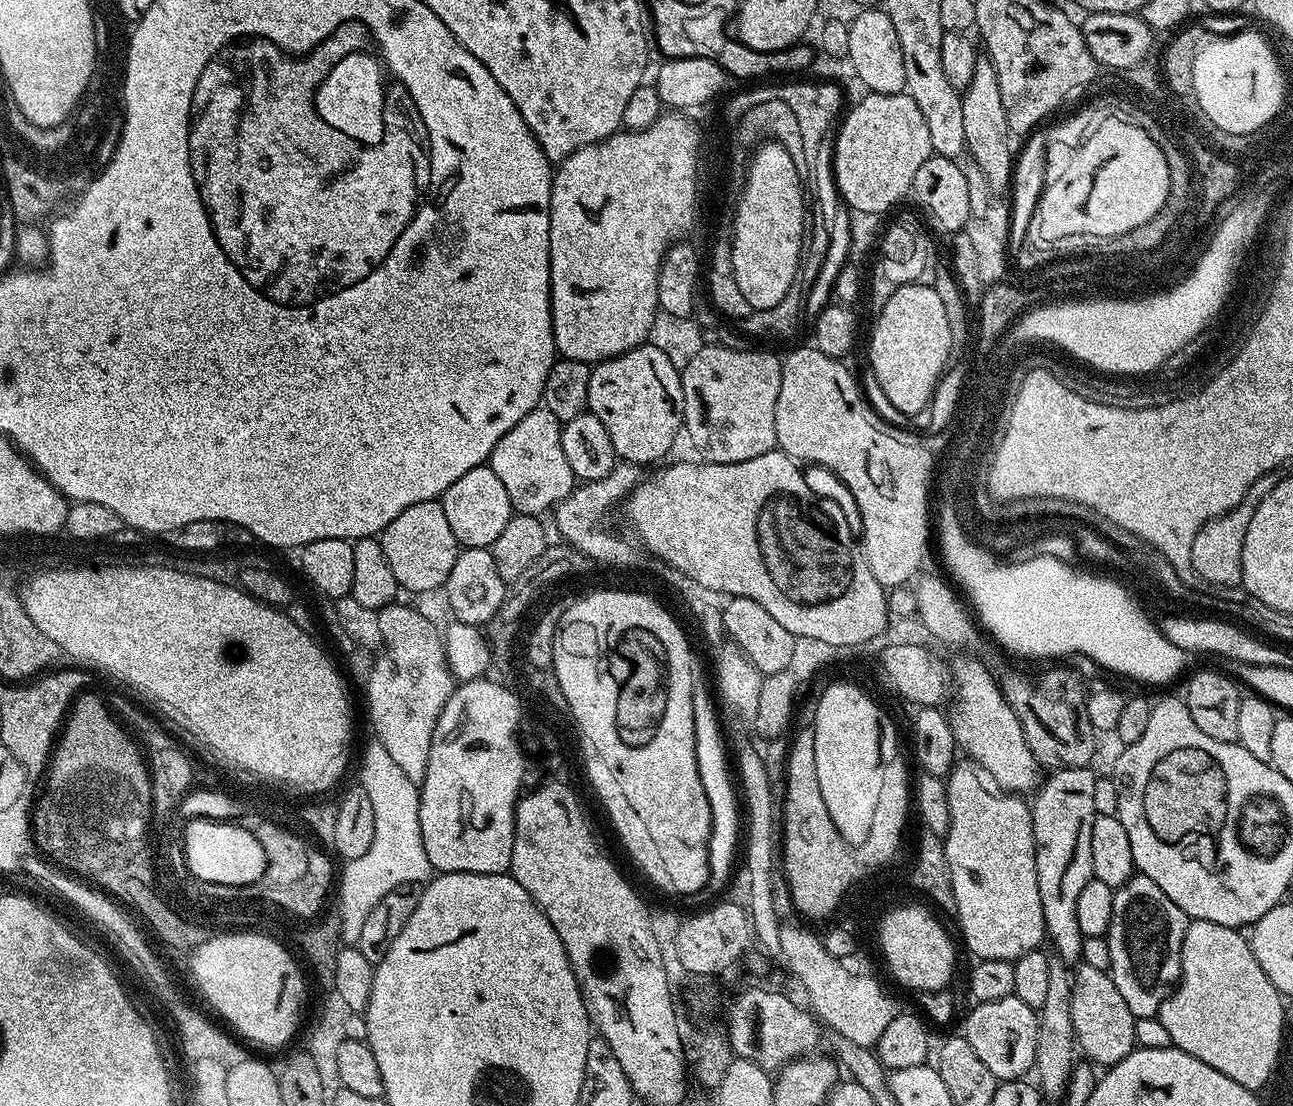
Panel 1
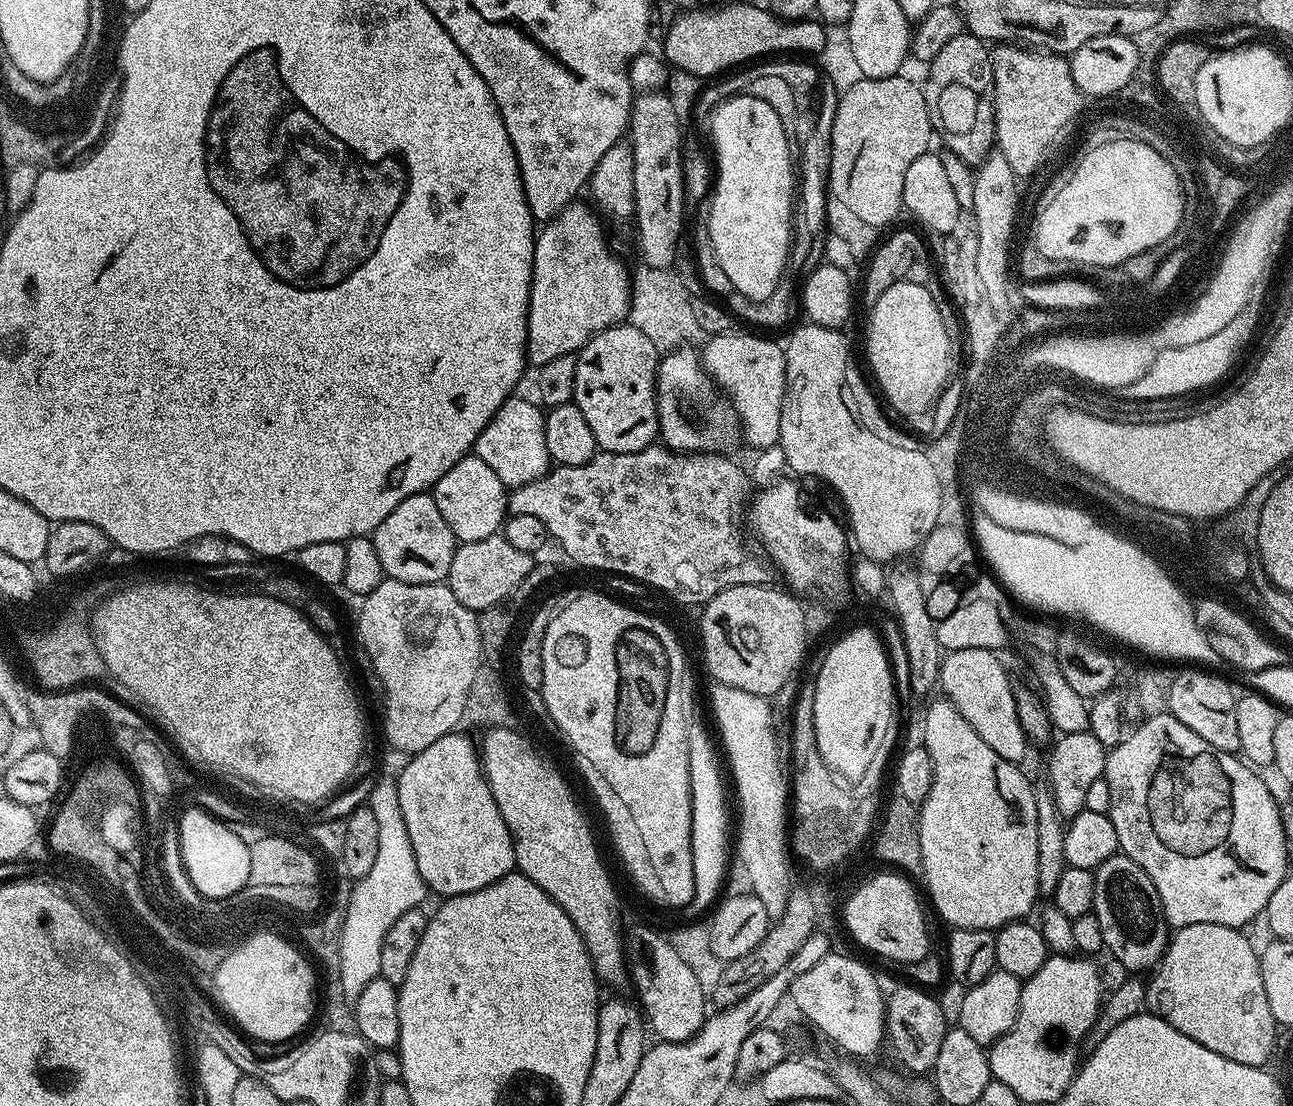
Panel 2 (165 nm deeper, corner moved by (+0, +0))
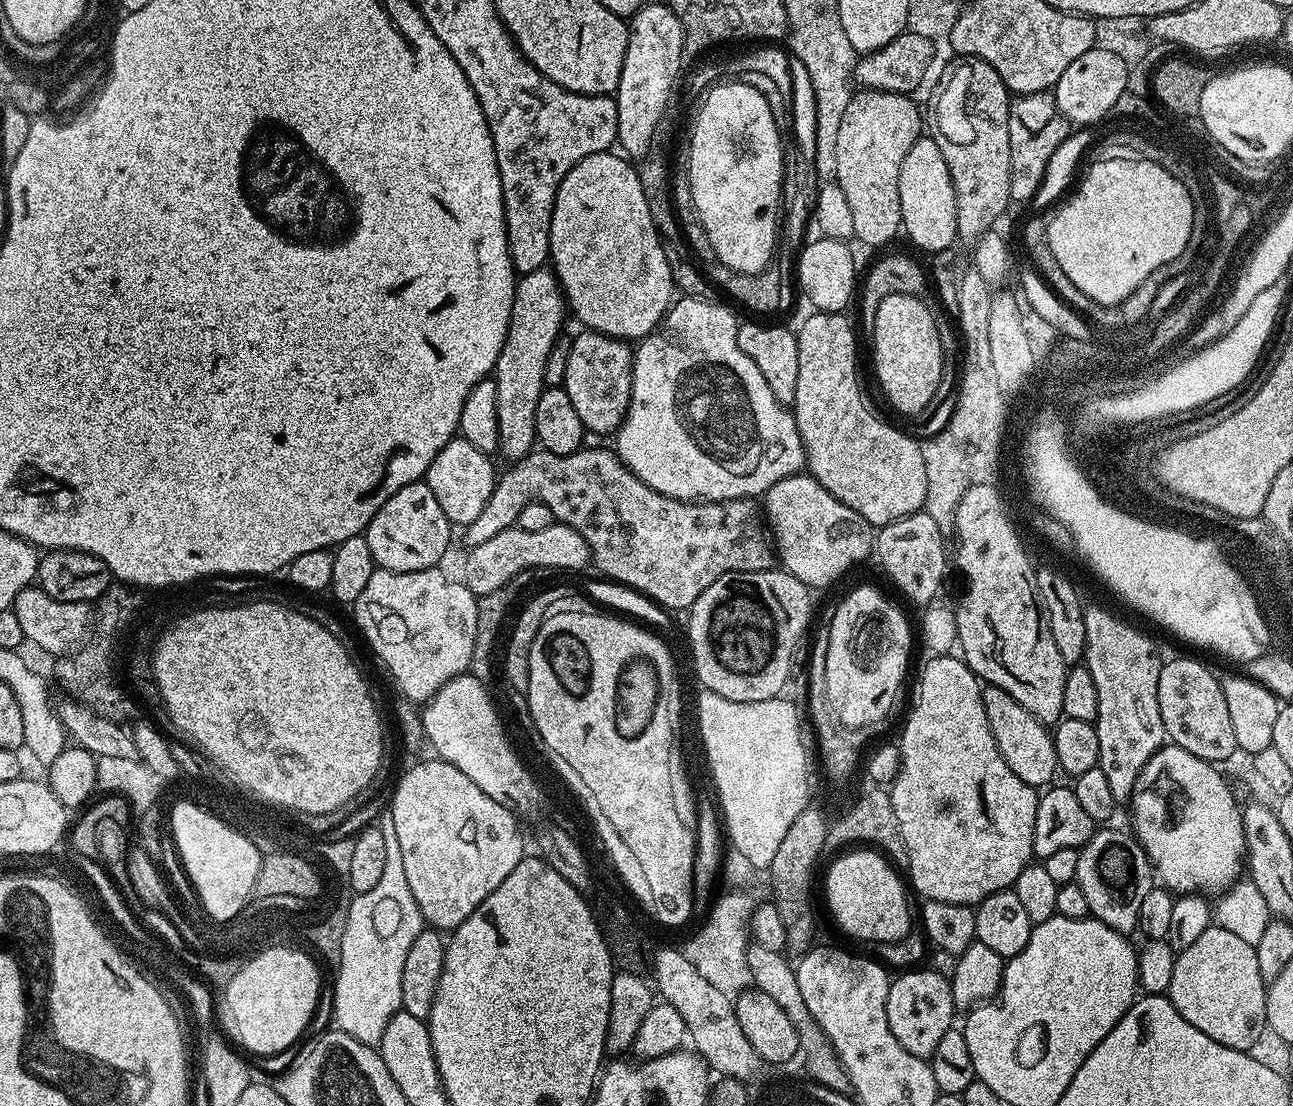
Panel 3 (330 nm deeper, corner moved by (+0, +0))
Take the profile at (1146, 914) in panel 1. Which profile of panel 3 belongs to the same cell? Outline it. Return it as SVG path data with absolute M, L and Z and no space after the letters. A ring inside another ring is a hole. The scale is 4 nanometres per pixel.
M1101 827L1079 849L1078 874L1075 883L1086 894L1089 913L1106 926L1125 934L1132 934L1140 920L1140 911L1152 892L1154 869L1131 831L1119 832L1116 828Z

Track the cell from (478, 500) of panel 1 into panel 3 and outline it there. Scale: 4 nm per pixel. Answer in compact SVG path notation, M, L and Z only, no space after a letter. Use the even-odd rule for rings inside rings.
M454 438L430 462L426 483L434 490L434 498L438 498L438 506L442 506L442 514L453 526L466 526L486 510L486 502L490 502L492 491L496 489L498 468L492 465L493 457L487 452L478 450L468 440Z

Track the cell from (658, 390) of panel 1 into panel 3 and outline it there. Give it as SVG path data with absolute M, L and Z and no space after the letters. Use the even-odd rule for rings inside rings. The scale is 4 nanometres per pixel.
M580 330L572 336L570 358L566 358L566 378L563 388L578 410L585 429L596 432L601 438L615 433L624 422L632 393L633 349L623 340L603 336L600 332Z

